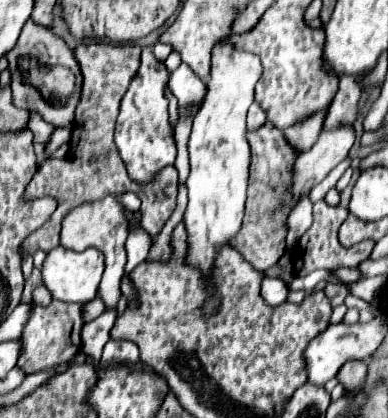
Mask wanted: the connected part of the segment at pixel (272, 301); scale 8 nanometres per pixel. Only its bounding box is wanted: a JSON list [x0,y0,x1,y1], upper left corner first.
[261,277,287,305]

